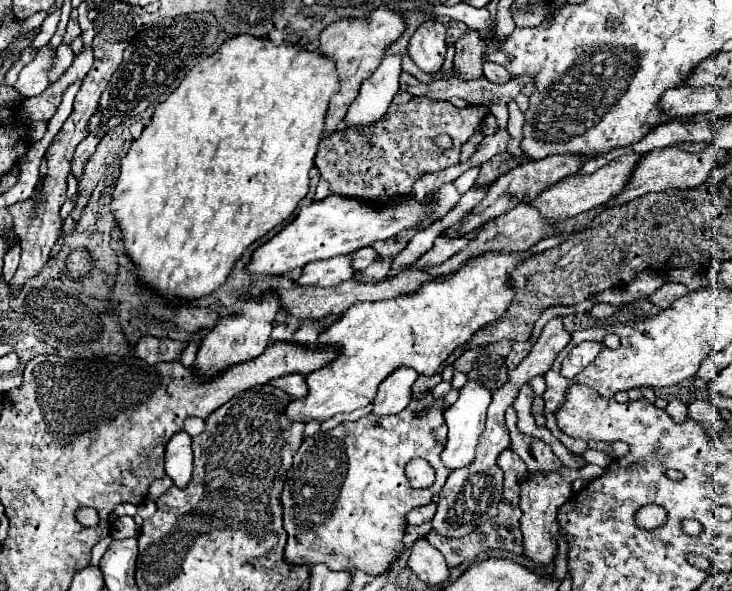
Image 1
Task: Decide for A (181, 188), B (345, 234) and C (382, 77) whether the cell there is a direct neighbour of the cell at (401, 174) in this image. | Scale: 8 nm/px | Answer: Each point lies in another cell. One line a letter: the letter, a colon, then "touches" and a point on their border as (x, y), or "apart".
A: touches (317, 150)
B: touches (370, 198)
C: touches (369, 124)

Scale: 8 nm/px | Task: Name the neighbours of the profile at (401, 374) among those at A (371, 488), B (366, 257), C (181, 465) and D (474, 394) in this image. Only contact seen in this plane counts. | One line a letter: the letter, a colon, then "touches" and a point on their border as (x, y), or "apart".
A: touches (393, 413)
B: apart
C: apart
D: apart

